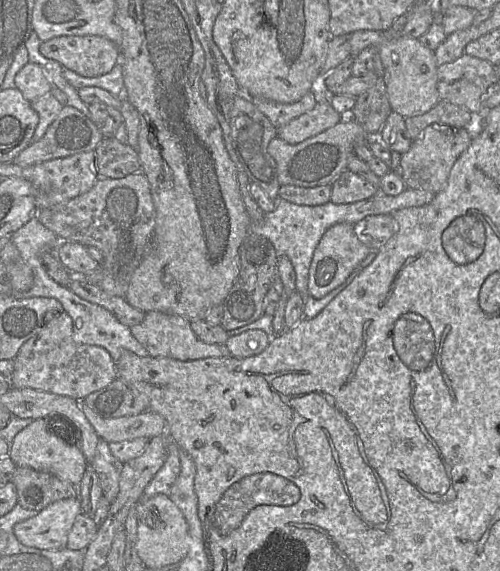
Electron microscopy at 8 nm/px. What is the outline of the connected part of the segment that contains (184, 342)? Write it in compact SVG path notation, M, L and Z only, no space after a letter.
M149 311L140 324L130 327L135 339L151 357L167 357L180 361L197 360L208 357L228 357L230 352L224 344L207 344L201 341L191 329L191 321L176 315Z

